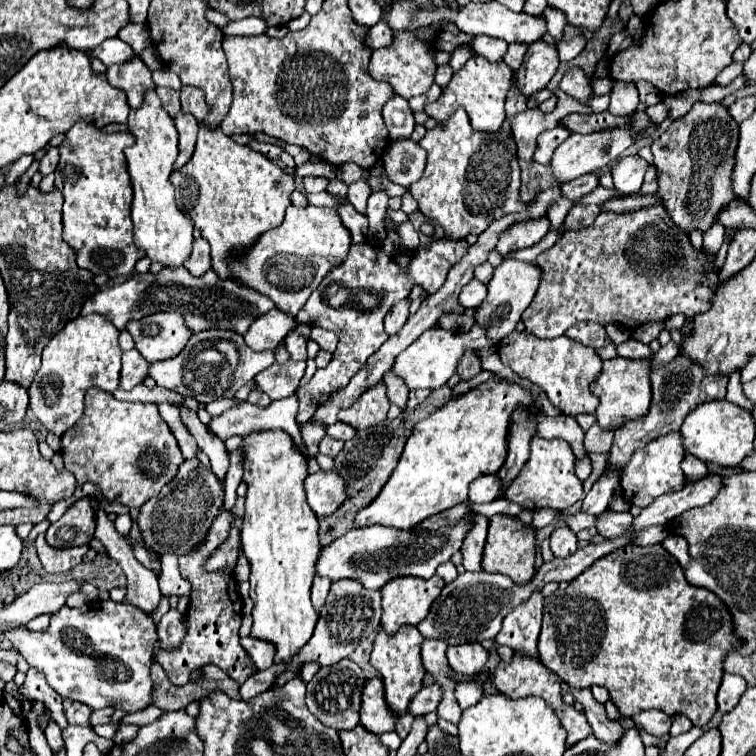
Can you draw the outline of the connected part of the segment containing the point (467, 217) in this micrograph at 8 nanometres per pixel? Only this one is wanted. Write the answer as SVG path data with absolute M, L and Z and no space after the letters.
M457 108L451 114L451 118L447 118L447 122L441 122L433 130L427 130L425 136L419 140L419 144L427 150L427 166L421 180L411 184L409 192L417 200L421 214L445 228L447 238L461 240L469 234L481 234L493 220L523 210L523 202L519 202L521 180L519 180L519 162L515 154L517 150L513 136L505 128L499 128L499 138L487 132L473 130L467 112L463 108Z

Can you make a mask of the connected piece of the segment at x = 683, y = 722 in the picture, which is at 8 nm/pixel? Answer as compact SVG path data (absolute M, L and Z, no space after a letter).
M682 714L673 716L673 724L670 730L671 736L678 736L679 734L687 732L693 726L692 722Z

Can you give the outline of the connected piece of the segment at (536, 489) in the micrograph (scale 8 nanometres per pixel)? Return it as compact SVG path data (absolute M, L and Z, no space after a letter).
M541 436L531 438L531 456L525 462L519 476L505 490L505 498L519 504L525 510L555 508L567 510L583 498L583 484L575 476L575 456L565 440L545 440Z

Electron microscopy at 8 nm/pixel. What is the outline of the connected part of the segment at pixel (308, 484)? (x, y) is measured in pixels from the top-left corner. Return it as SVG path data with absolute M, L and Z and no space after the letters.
M319 470L315 474L309 474L305 480L305 490L307 502L317 518L331 516L347 500L345 482L337 472Z

